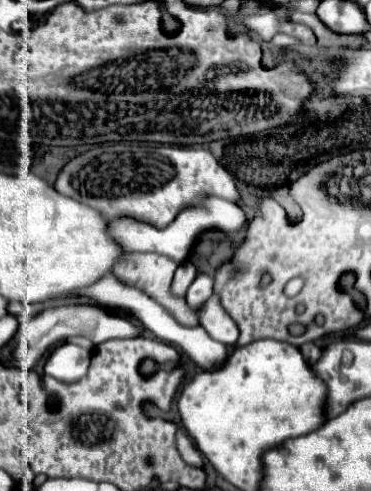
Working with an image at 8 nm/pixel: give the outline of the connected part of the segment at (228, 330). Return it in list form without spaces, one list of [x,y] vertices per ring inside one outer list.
[[[217,294],[199,308],[199,322],[213,340],[223,342],[227,346],[235,346],[239,338],[239,328],[231,320],[231,316],[221,308]]]

